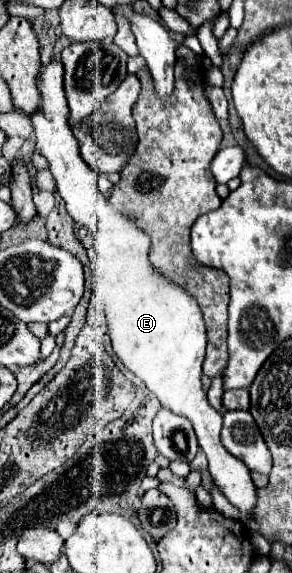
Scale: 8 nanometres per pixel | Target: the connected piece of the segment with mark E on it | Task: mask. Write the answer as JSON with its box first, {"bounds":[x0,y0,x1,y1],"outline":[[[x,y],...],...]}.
{"bounds":[34,62,256,524],"outline":[[[50,62],[46,70],[38,74],[38,90],[42,106],[34,114],[34,138],[36,152],[48,158],[50,172],[56,178],[56,188],[66,202],[68,214],[76,224],[88,228],[94,238],[96,256],[94,282],[102,290],[104,314],[112,338],[114,354],[120,362],[134,372],[150,392],[162,402],[162,406],[186,416],[200,440],[200,448],[208,456],[210,474],[224,496],[240,508],[240,522],[248,524],[248,516],[256,504],[256,486],[252,484],[250,470],[242,460],[234,458],[220,442],[222,416],[216,412],[202,390],[202,362],[206,350],[206,328],[198,302],[178,284],[168,280],[148,260],[150,236],[134,224],[134,220],[114,210],[102,192],[96,188],[96,172],[82,160],[78,140],[68,124],[68,104],[64,96],[64,68],[58,62]]]}

